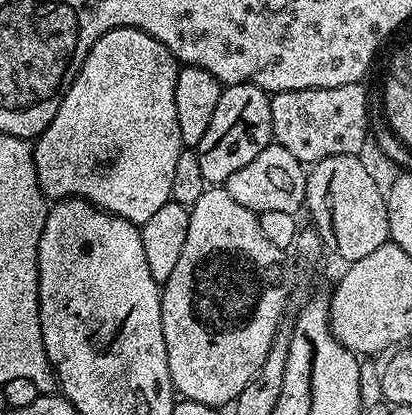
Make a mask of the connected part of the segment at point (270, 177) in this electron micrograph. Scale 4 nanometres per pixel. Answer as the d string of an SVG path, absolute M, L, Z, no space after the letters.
M271 143L247 167L239 167L231 179L224 183L224 189L235 203L247 207L247 211L258 215L267 211L287 211L294 215L302 212L305 203L305 179L307 176L306 166L287 147Z

